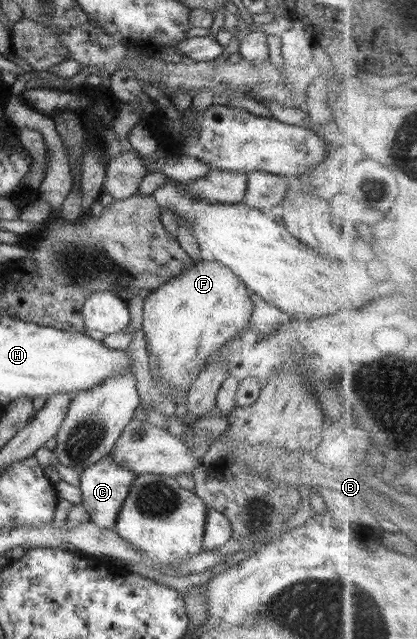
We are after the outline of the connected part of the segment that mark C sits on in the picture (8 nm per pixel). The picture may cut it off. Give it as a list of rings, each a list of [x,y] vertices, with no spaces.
[[[111,454],[88,468],[84,469],[80,475],[80,486],[82,493],[82,506],[86,509],[89,521],[97,524],[100,528],[115,529],[116,517],[122,508],[124,499],[128,496],[132,481],[136,478],[133,472],[120,466]]]

